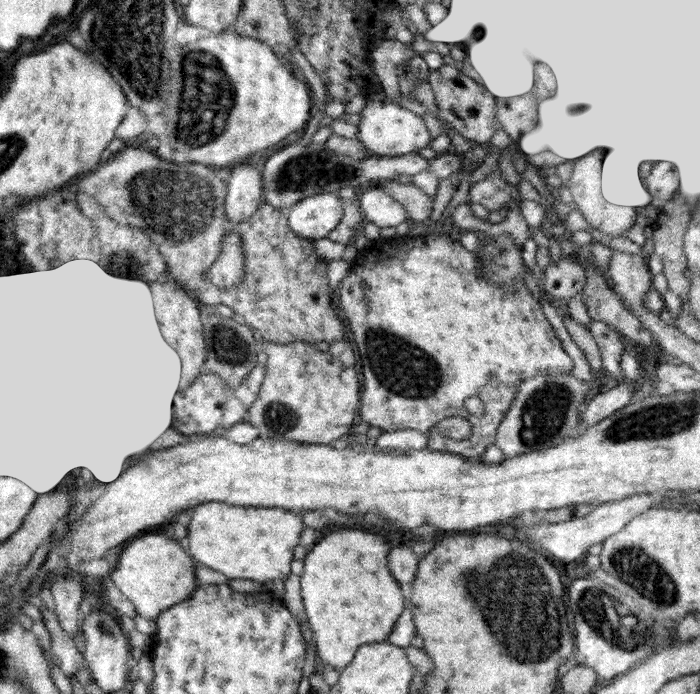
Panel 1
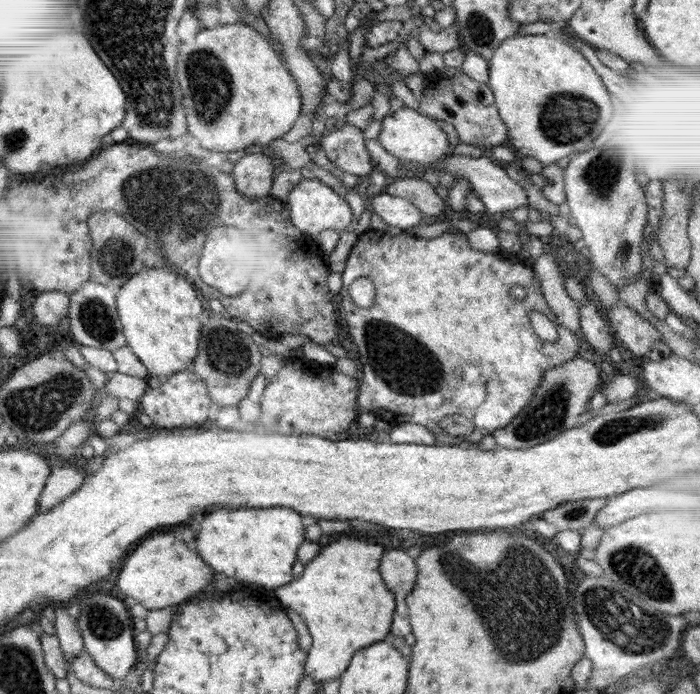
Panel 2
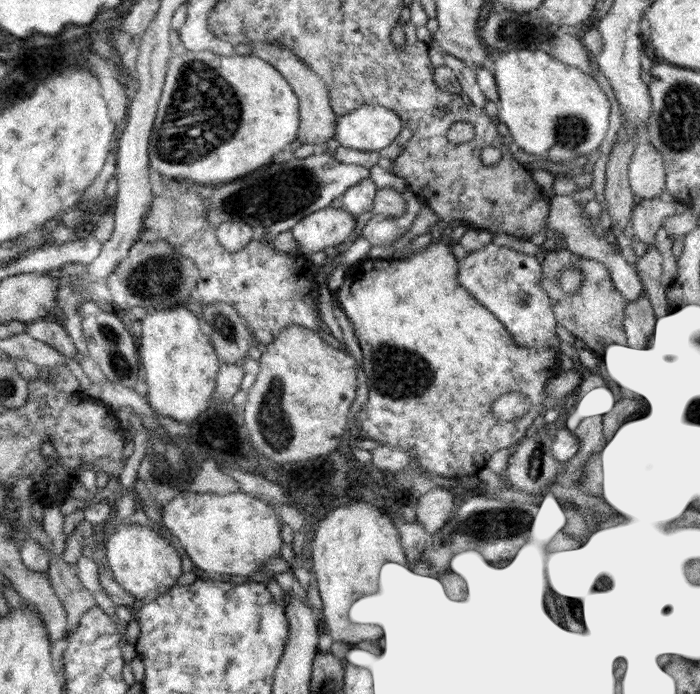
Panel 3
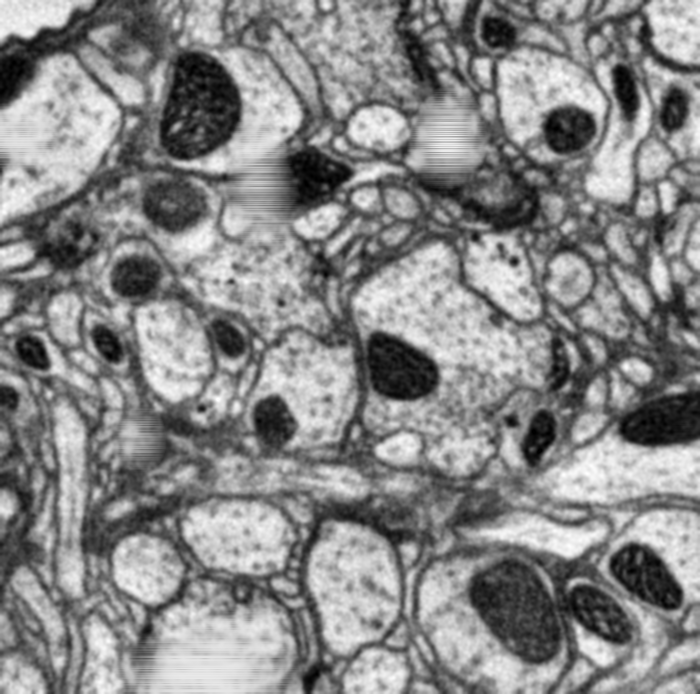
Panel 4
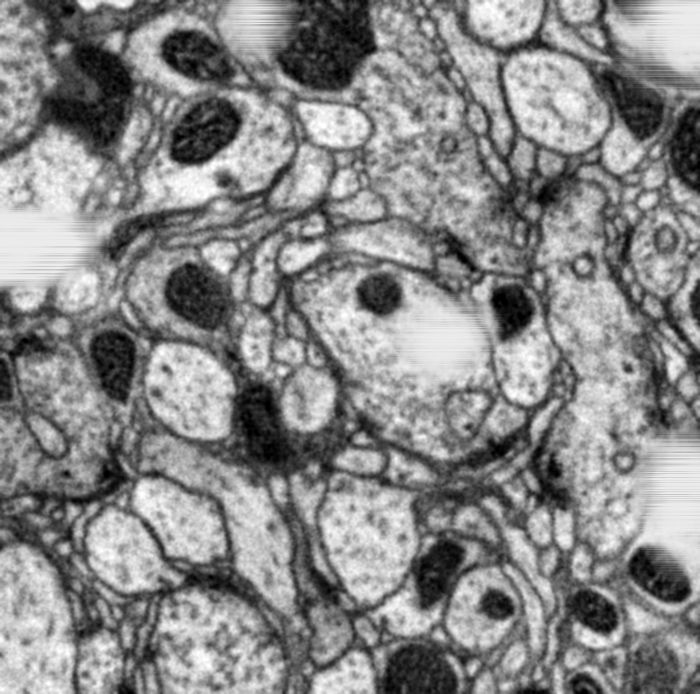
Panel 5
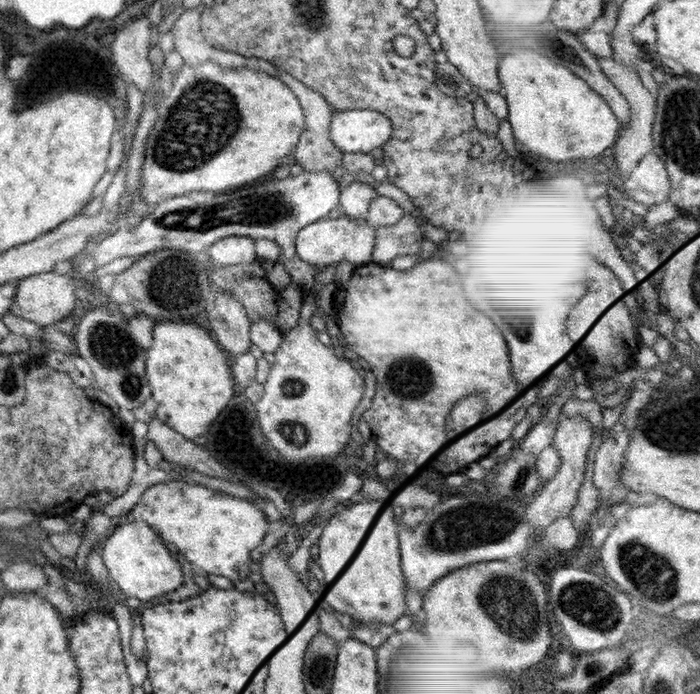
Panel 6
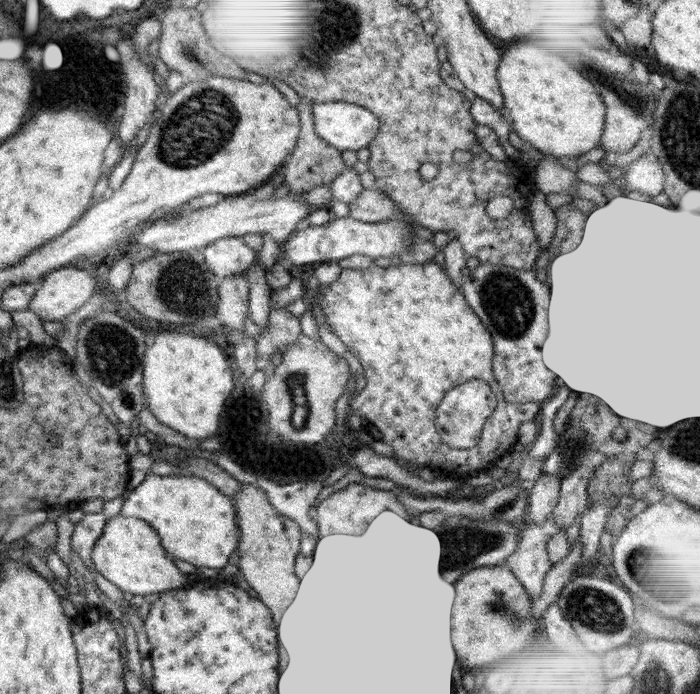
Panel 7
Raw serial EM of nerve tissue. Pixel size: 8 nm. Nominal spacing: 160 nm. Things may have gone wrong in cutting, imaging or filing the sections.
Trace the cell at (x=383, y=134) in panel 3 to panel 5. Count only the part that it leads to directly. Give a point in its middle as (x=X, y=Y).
(x=339, y=127)

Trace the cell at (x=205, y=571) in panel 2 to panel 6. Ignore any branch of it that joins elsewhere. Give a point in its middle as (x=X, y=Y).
(x=135, y=557)

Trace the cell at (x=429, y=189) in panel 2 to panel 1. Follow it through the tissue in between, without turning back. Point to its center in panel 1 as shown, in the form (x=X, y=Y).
(x=419, y=206)

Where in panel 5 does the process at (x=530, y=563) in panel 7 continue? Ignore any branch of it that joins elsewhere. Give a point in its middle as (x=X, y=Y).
(x=534, y=614)

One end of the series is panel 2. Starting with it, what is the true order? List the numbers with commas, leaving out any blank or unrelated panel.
2, 1, 4, 3, 6, 7, 5

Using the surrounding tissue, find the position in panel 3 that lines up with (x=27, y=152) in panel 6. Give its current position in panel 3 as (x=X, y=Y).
(x=25, y=151)

